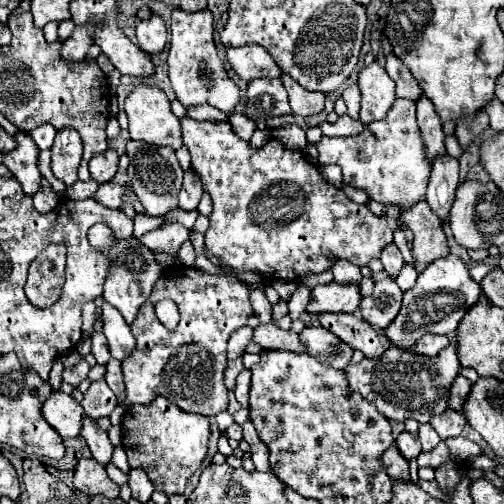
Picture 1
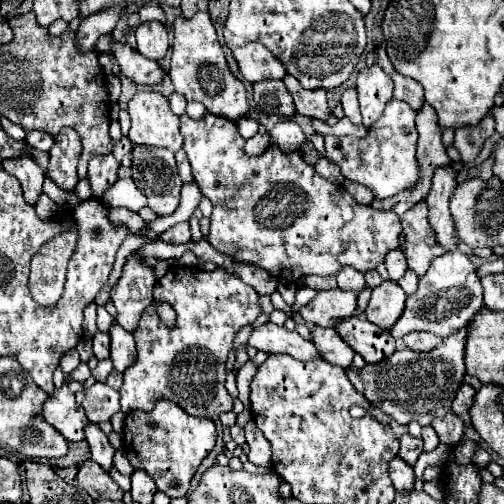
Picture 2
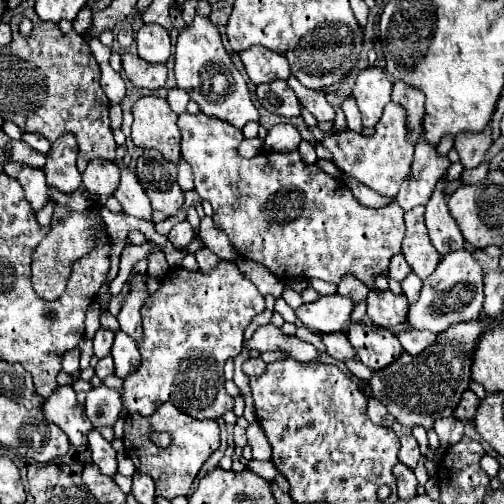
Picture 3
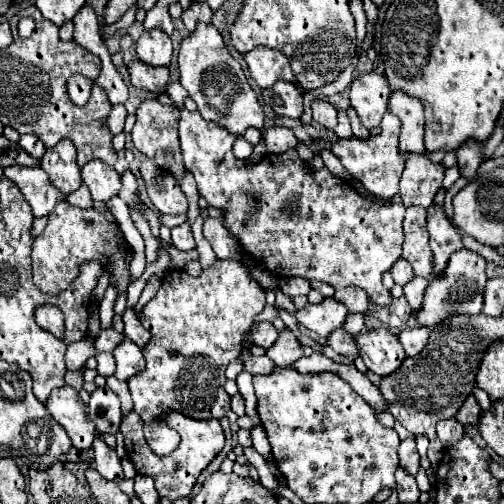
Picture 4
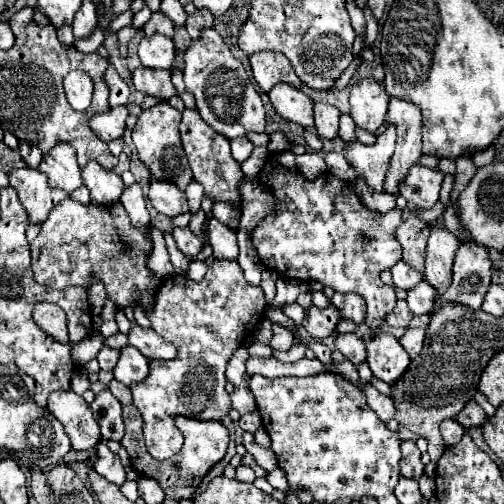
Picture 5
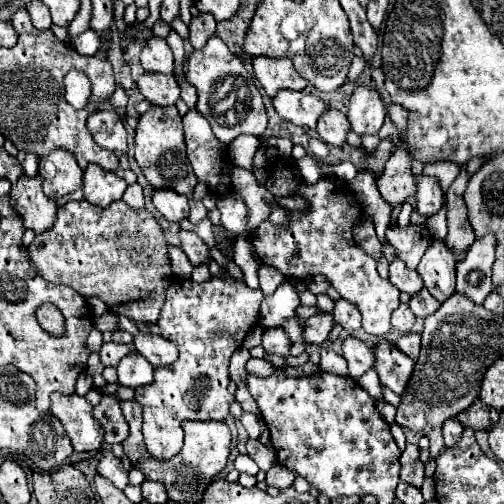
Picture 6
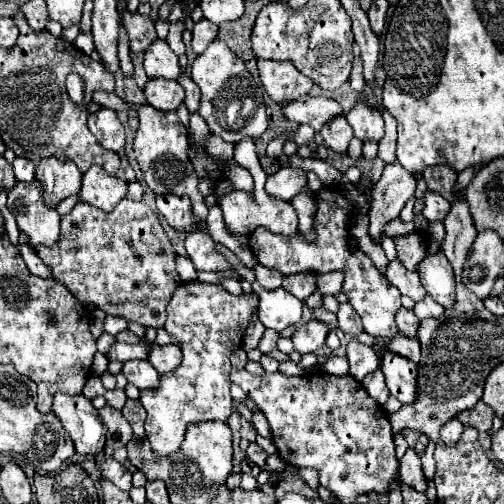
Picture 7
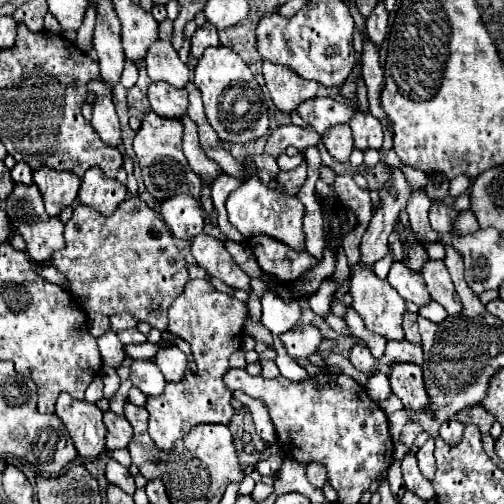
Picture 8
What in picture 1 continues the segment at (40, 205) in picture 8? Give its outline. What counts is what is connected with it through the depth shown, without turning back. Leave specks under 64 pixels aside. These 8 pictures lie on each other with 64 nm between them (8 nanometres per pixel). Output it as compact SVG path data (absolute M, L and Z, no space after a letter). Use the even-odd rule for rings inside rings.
M28 132L14 134L16 148L4 154L4 164L10 168L10 172L18 178L22 184L22 190L32 196L40 188L40 170L38 170L38 154L32 136Z

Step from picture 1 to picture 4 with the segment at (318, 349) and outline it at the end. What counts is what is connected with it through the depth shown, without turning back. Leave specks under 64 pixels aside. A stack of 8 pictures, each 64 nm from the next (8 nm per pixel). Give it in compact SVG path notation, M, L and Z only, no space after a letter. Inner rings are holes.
M336 330L336 332L332 332L330 336L328 336L328 340L326 340L326 344L332 348L332 350L336 350L338 354L342 354L342 356L348 356L348 358L356 358L358 356L358 348L356 348L356 344L354 344L354 340L352 340L352 334L348 334L346 330Z

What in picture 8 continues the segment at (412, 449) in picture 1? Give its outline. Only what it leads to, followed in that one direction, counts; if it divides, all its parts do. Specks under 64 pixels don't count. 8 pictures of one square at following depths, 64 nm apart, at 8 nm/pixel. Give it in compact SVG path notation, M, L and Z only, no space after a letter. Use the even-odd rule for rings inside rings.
M406 454L404 460L402 460L402 476L404 476L404 482L406 482L406 488L412 490L414 494L418 494L420 498L424 500L430 500L434 498L434 488L432 484L422 476L420 468L418 468L418 460L414 454Z

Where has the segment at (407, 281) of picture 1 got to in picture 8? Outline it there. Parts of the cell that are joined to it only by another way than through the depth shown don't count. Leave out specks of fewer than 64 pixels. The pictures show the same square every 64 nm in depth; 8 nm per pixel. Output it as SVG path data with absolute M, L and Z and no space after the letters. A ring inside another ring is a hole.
M428 302L426 306L422 306L418 310L418 314L424 316L424 318L428 318L428 320L432 320L432 322L440 322L440 320L444 320L448 316L446 310L440 304L436 304L436 302Z

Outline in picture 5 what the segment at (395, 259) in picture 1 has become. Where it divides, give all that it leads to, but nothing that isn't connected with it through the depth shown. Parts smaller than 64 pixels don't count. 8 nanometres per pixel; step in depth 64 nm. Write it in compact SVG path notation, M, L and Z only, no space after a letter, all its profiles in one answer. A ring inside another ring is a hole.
M404 260L396 262L396 264L392 266L392 270L390 270L390 272L392 272L394 284L396 284L398 288L404 288L404 290L408 290L408 288L416 286L420 280L424 280L424 278L420 276L420 272L412 270L412 266L404 264Z

